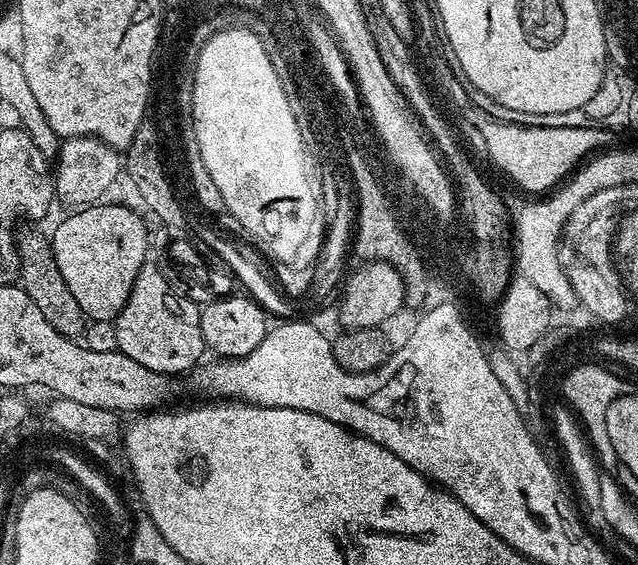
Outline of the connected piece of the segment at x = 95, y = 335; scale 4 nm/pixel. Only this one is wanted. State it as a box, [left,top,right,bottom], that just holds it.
[17,231,118,351]

